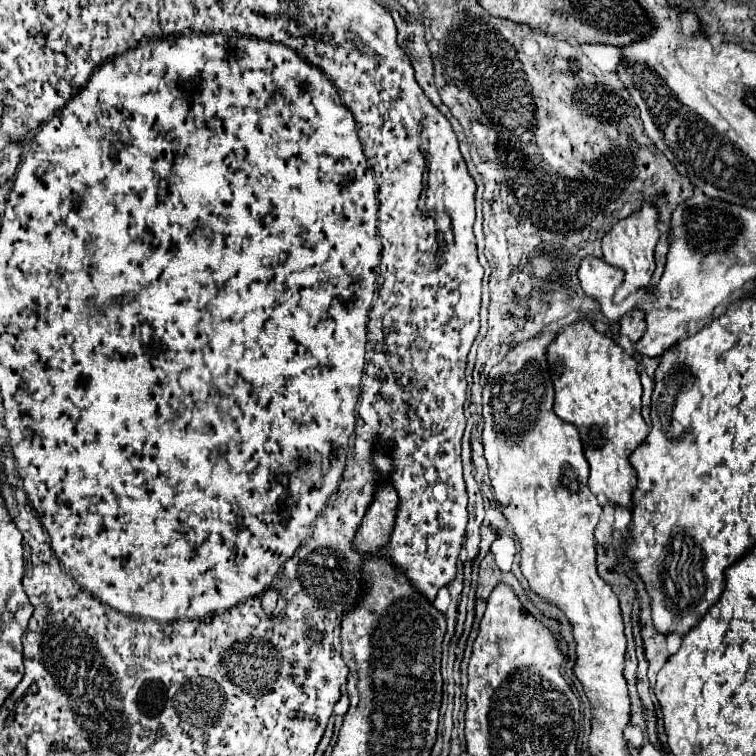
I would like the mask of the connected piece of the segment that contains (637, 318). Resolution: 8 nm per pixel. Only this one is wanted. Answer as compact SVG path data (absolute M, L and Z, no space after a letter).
M633 311L633 313L629 313L629 315L625 315L625 317L621 319L621 331L619 331L619 335L621 335L621 337L627 337L631 343L637 343L637 341L641 339L643 331L645 331L643 313Z

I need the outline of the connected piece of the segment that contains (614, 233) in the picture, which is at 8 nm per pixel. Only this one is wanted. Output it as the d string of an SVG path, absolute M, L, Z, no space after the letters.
M643 201L639 211L635 211L629 217L617 221L615 227L603 237L603 259L609 265L619 267L619 269L625 271L625 281L623 281L623 285L619 289L619 293L623 297L627 297L629 293L649 285L651 275L655 271L653 251L655 251L655 245L657 245L659 237L661 237L661 231L659 231L659 211L655 209L655 205L651 201Z

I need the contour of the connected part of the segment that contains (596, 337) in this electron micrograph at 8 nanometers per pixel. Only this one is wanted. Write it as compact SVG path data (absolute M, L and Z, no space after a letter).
M589 321L565 325L561 335L549 345L547 361L555 385L555 413L579 429L587 463L591 467L589 489L605 495L609 503L633 509L637 473L629 463L631 451L645 441L649 425L641 417L639 363L623 347L607 339Z

